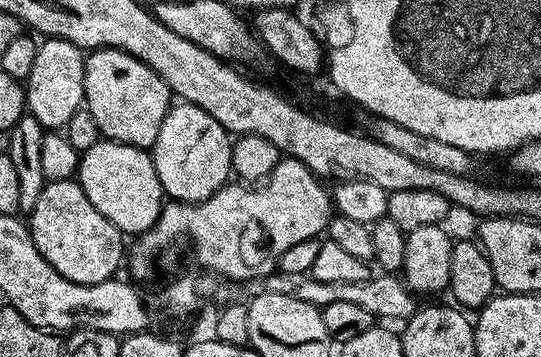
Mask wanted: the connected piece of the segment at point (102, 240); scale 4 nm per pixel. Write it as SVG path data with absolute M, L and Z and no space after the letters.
M75 179L45 183L42 194L38 194L38 202L30 213L30 227L34 246L38 246L42 258L46 258L46 262L50 262L50 266L54 266L54 270L58 270L62 278L70 278L70 282L79 284L106 282L119 273L116 271L119 270L120 264L122 268L122 261L126 256L125 233L119 232L114 222L106 219L94 206L94 202L86 198L82 186Z

